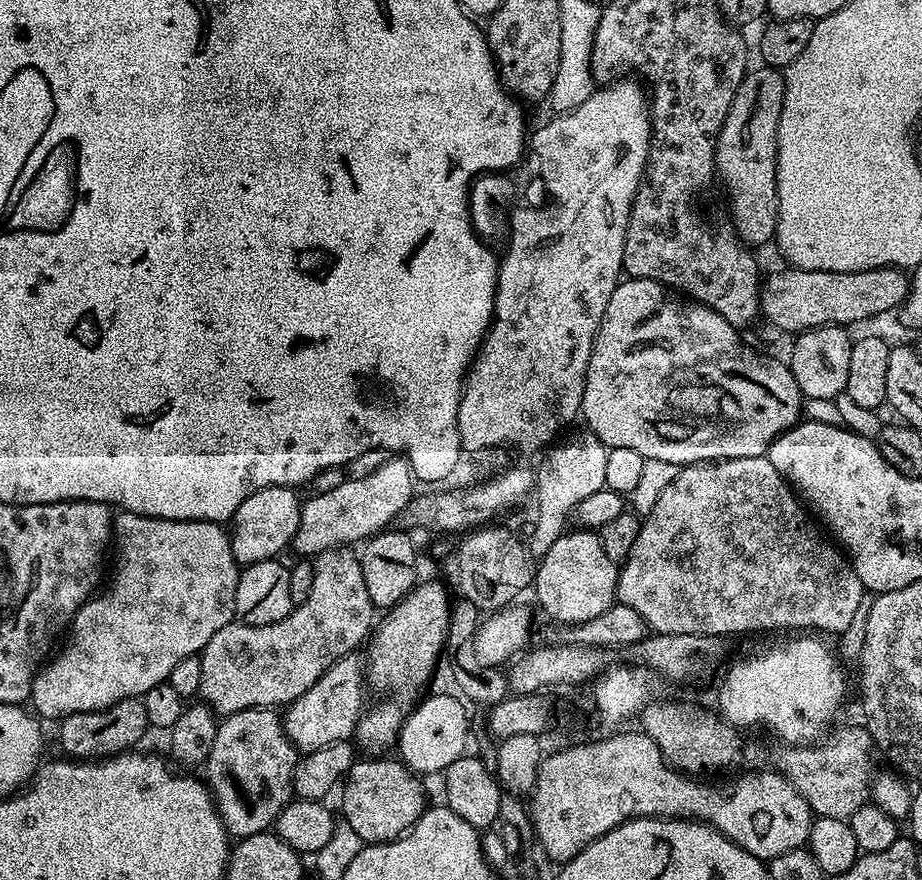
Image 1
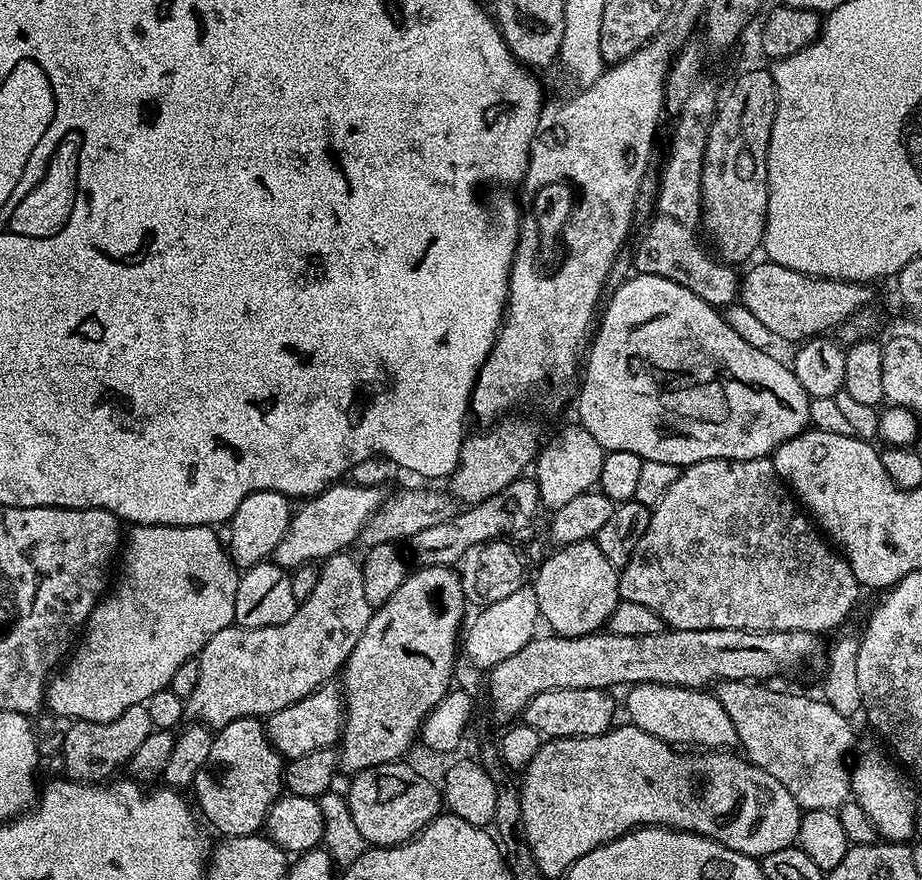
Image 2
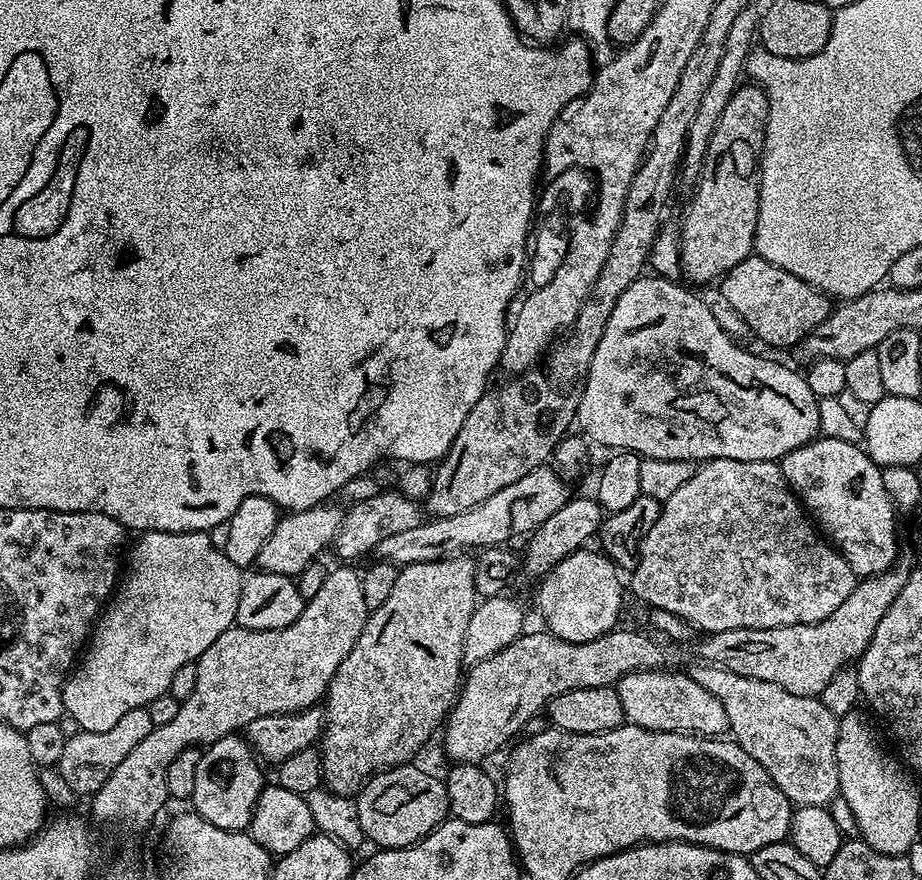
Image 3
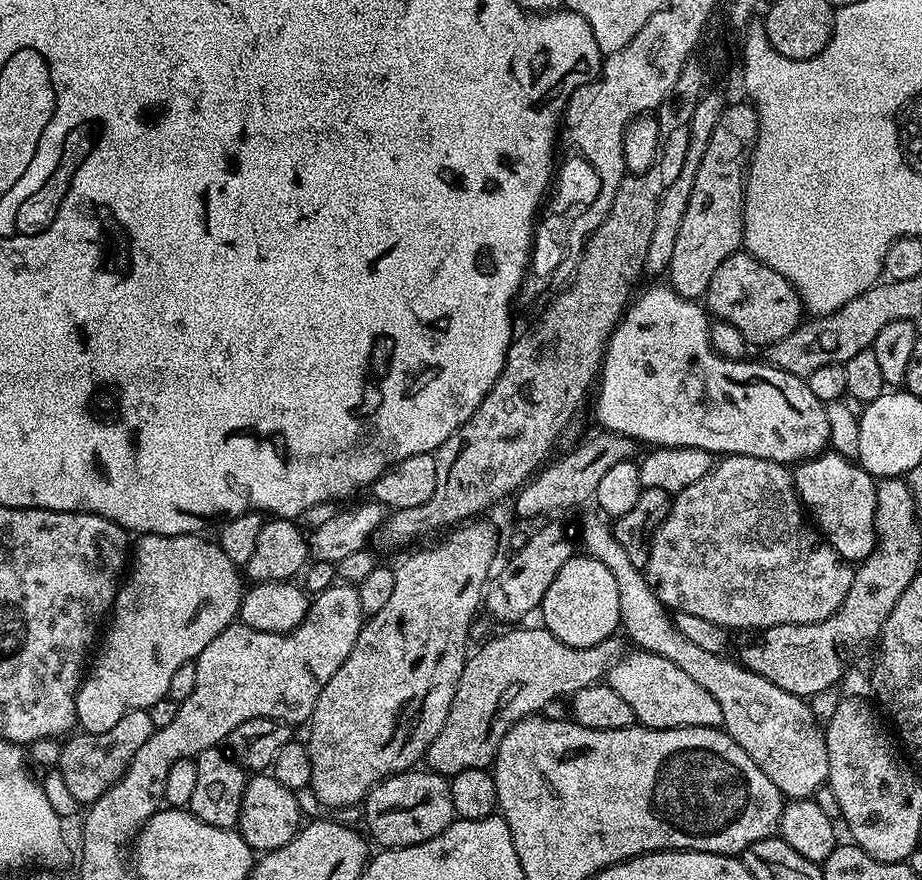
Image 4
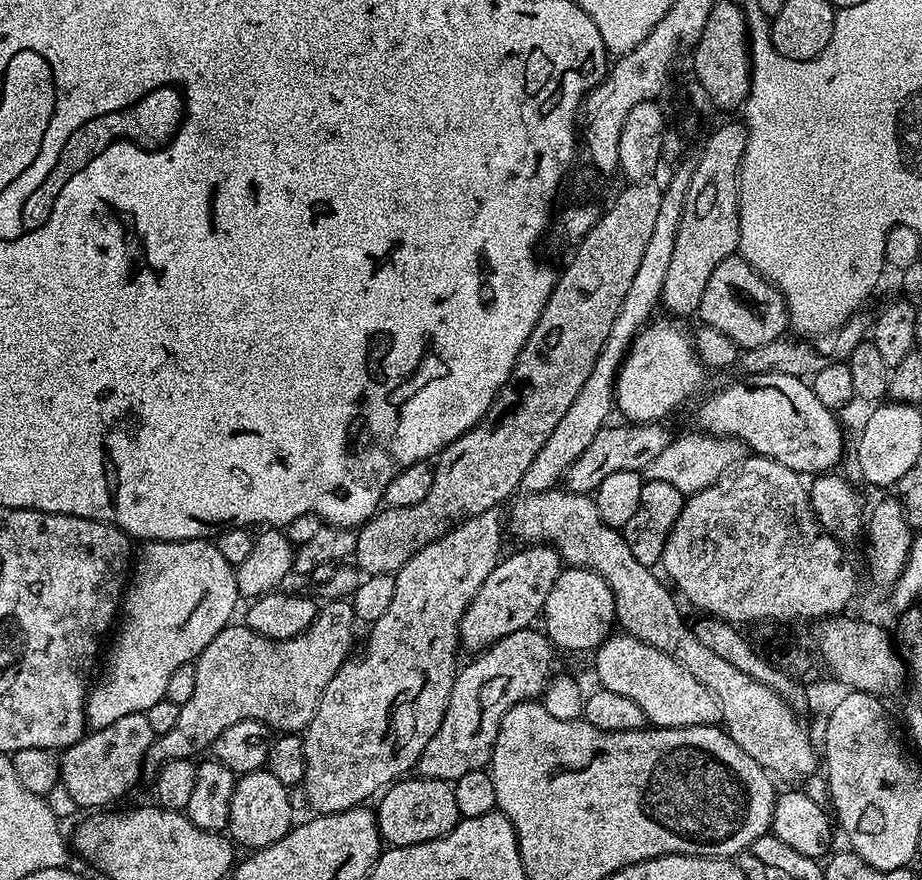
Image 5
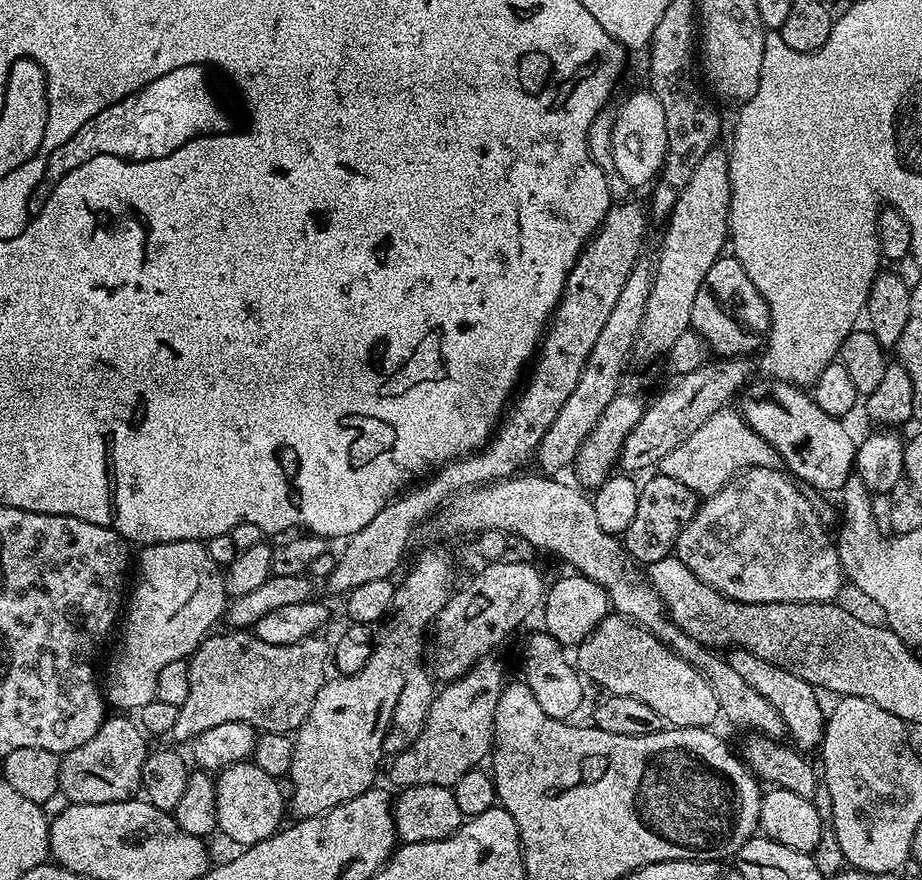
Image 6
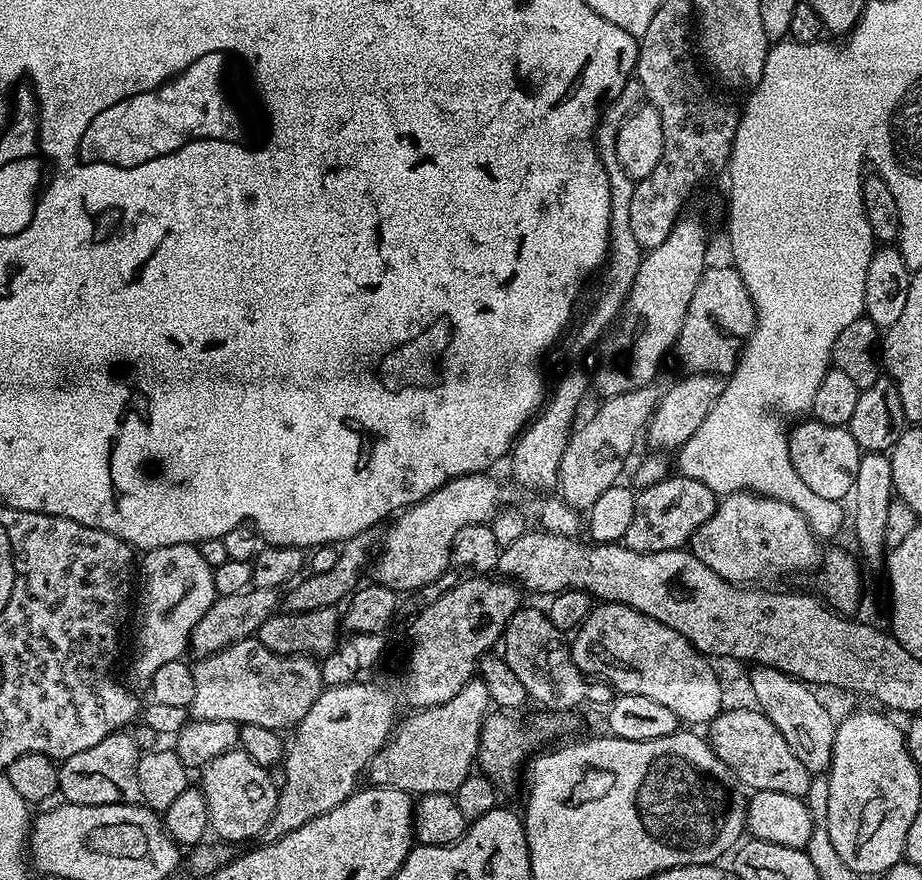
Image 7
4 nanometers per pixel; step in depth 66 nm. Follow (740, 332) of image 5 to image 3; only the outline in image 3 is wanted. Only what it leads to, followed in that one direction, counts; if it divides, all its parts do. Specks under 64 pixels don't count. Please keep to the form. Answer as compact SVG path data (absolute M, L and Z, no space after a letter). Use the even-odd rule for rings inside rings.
M755 254L731 268L719 281L718 287L721 298L728 303L727 307L741 315L751 335L772 348L795 349L805 336L826 322L834 307L825 292L802 282L802 278L790 274L790 270L782 270Z

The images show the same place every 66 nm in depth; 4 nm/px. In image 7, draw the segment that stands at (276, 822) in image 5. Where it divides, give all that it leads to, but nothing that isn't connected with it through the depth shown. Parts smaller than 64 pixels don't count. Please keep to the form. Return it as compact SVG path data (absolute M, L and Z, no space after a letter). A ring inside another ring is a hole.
M242 750L226 751L199 769L198 787L206 798L208 822L221 841L252 840L263 833L278 799L278 784L272 781L272 775L269 769L258 766L258 762Z

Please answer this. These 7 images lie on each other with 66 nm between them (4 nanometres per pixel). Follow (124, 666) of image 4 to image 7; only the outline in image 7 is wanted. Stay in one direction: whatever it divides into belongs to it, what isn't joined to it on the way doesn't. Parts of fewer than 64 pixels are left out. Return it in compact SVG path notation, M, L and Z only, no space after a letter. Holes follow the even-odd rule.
M175 544L174 546L162 546L149 552L144 552L144 565L138 568L138 596L140 592L140 625L136 628L136 661L132 664L132 676L140 683L140 686L148 685L154 678L154 670L159 670L165 662L174 662L181 659L189 651L189 640L195 624L202 618L211 604L216 600L216 587L214 586L214 569L202 558L199 547L196 544Z

